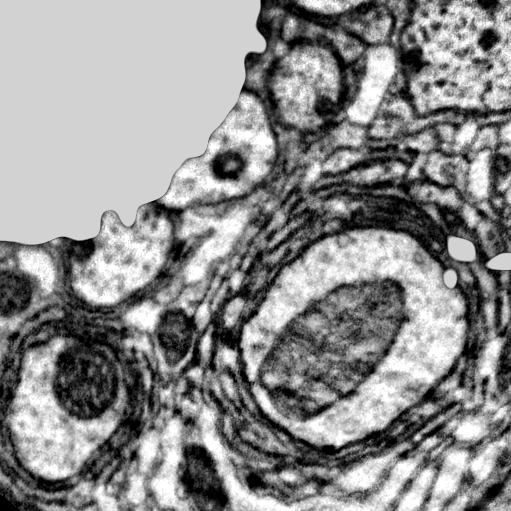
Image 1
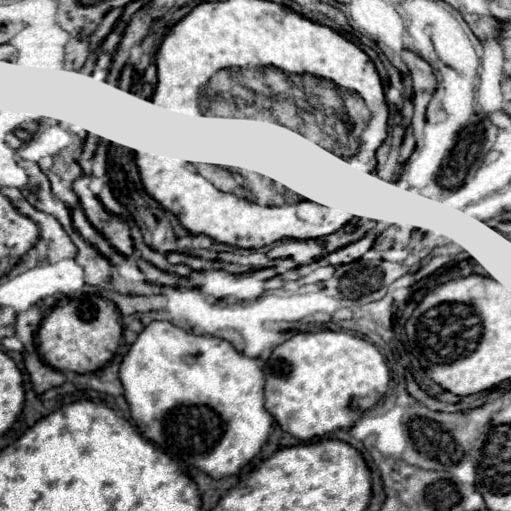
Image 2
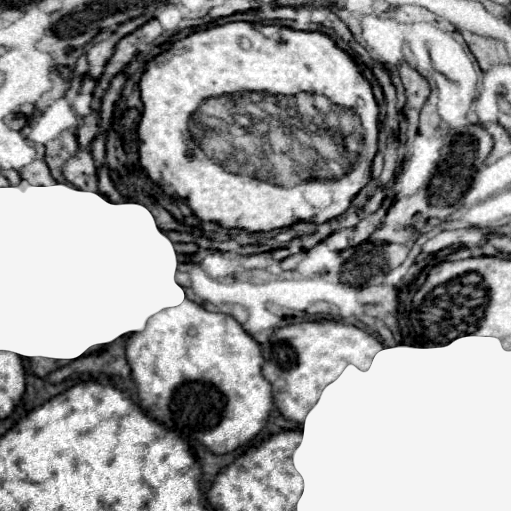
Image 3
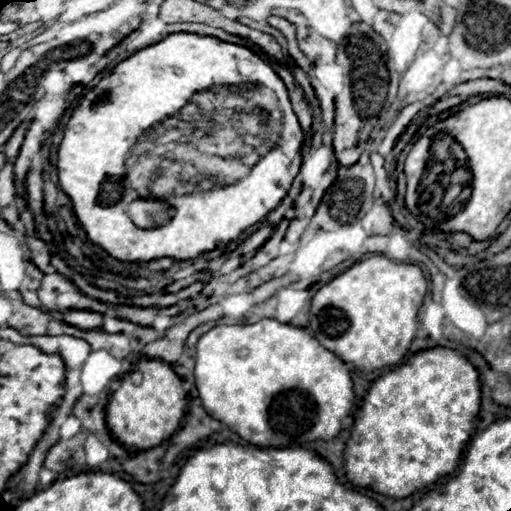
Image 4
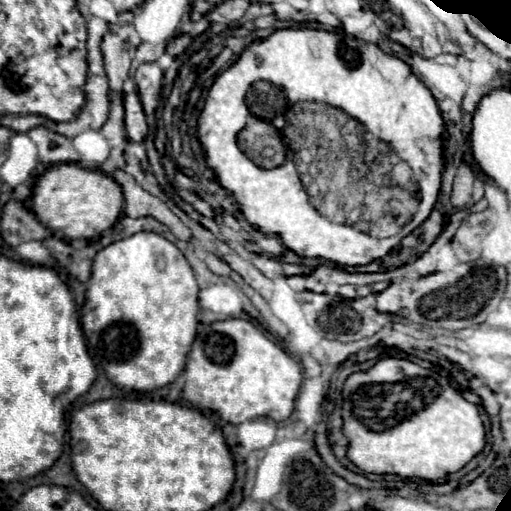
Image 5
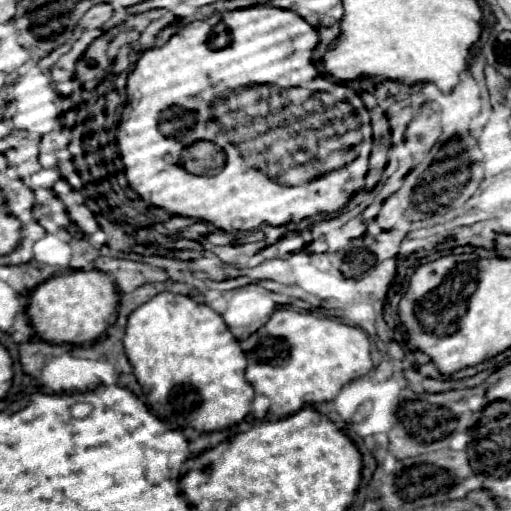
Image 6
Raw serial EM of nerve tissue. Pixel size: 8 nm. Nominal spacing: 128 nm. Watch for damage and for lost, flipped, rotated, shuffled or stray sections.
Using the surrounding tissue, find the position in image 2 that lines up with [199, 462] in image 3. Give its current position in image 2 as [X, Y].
[191, 483]

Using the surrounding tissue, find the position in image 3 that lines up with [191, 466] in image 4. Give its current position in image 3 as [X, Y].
[80, 389]

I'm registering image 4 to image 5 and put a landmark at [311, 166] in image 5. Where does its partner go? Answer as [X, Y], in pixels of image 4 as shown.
[191, 172]

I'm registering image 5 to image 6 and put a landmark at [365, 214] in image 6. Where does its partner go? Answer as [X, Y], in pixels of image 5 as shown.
[370, 282]

